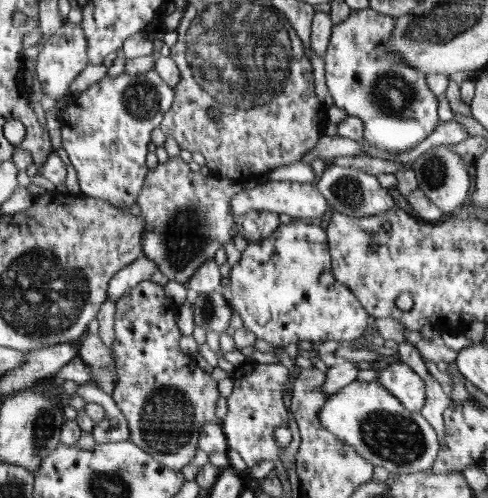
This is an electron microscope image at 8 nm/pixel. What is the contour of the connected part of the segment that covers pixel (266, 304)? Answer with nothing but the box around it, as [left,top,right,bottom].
[219,221,368,348]

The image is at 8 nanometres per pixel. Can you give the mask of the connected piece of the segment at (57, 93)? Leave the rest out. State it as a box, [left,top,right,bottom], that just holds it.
[36,22,90,101]

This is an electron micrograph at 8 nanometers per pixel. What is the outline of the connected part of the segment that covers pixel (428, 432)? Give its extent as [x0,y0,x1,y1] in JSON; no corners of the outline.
[319,380,441,475]

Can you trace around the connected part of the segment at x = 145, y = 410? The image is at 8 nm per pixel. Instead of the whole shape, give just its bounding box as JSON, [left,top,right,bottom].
[111,281,220,472]

